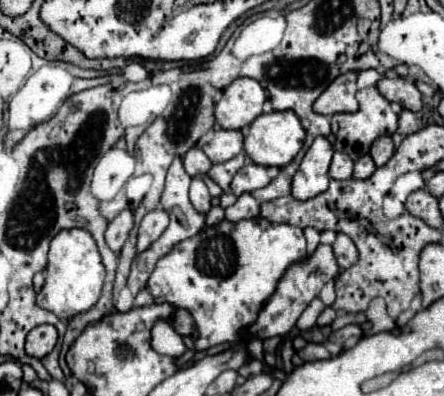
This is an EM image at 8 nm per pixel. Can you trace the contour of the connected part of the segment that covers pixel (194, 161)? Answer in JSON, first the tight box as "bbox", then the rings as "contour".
{"bbox":[184,148,212,176],"contour":[[[190,148],[188,154],[184,156],[184,170],[190,176],[204,176],[210,170],[210,166],[212,166],[212,162],[200,148]]]}

